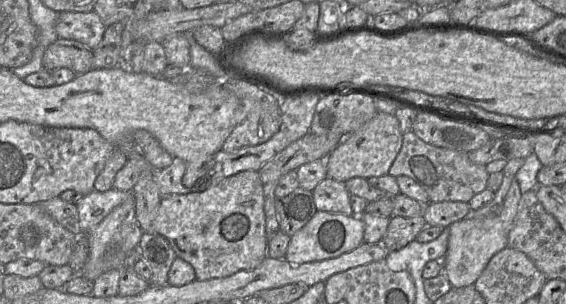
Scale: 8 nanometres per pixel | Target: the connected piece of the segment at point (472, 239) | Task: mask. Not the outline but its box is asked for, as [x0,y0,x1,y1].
[441,179,521,288]

